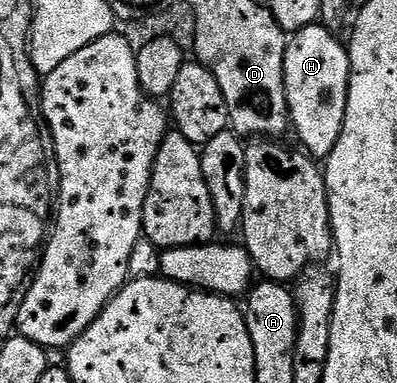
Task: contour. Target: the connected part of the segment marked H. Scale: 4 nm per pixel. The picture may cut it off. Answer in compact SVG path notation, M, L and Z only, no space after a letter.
M315 23L304 27L299 33L289 38L284 55L284 83L290 108L290 123L293 132L298 132L298 137L302 140L301 148L315 159L329 157L344 127L344 115L348 103L348 83L350 82L350 54L347 46L343 42L341 45L338 41L341 40L335 34L328 32L320 23Z

